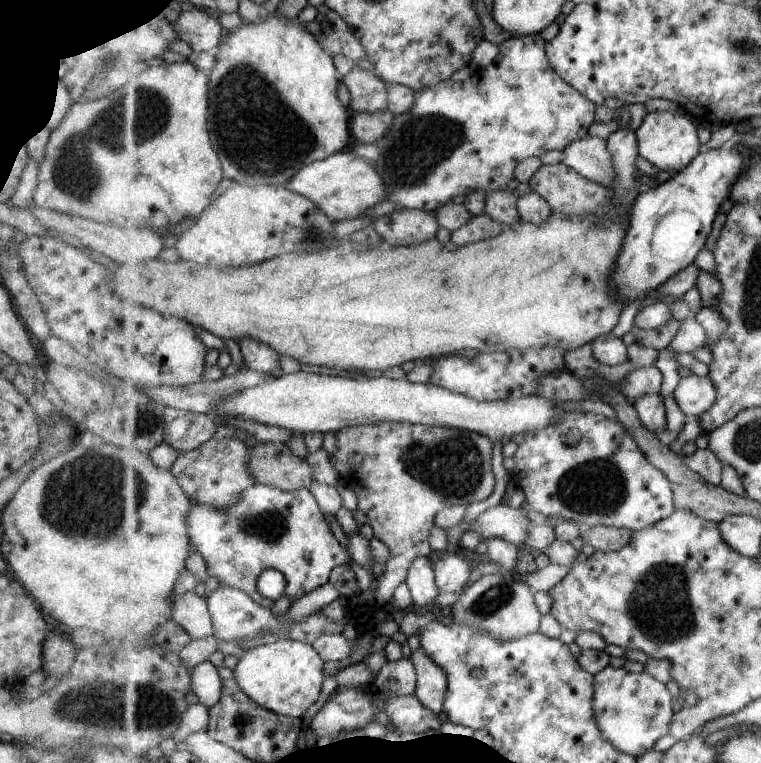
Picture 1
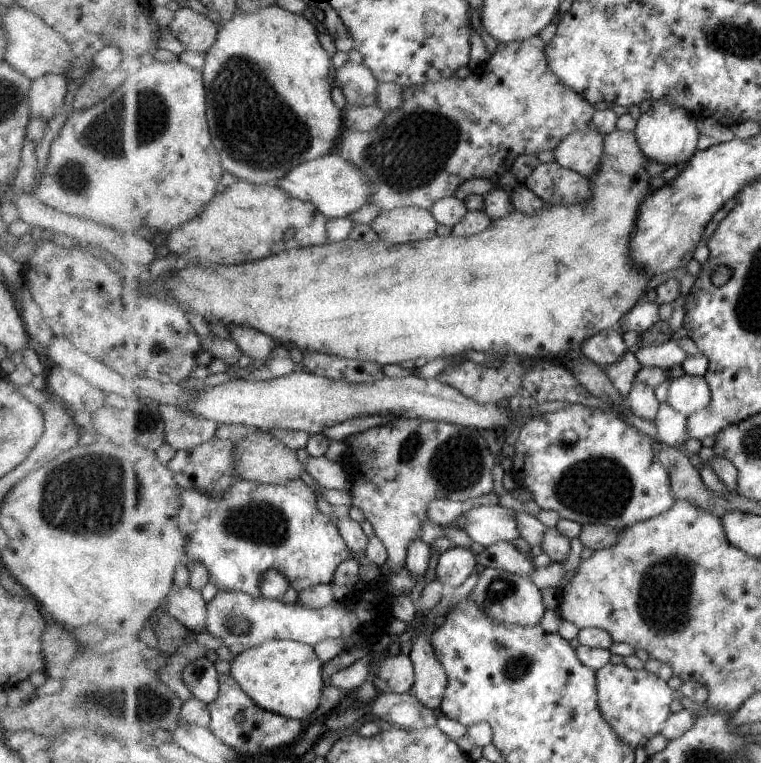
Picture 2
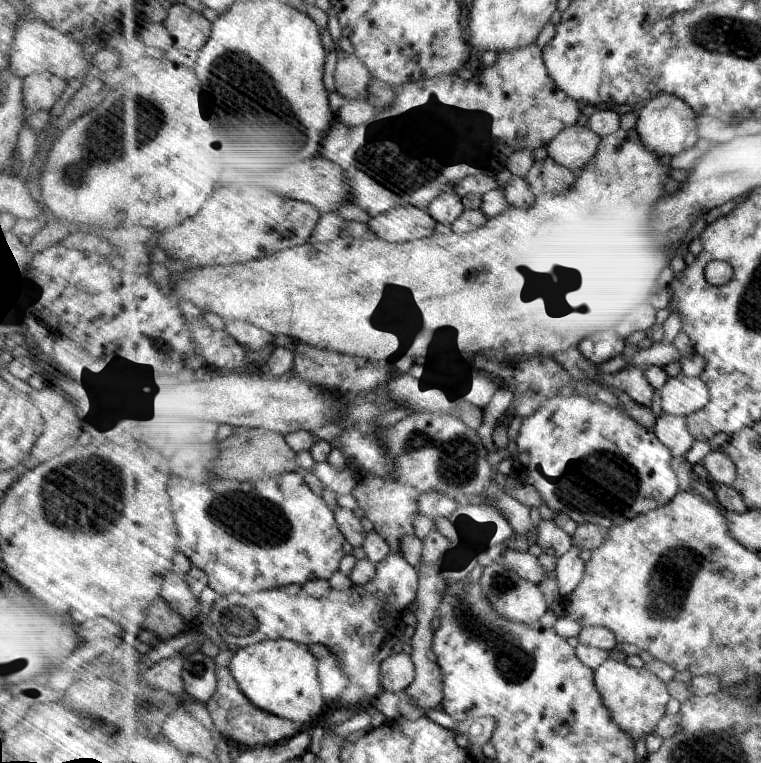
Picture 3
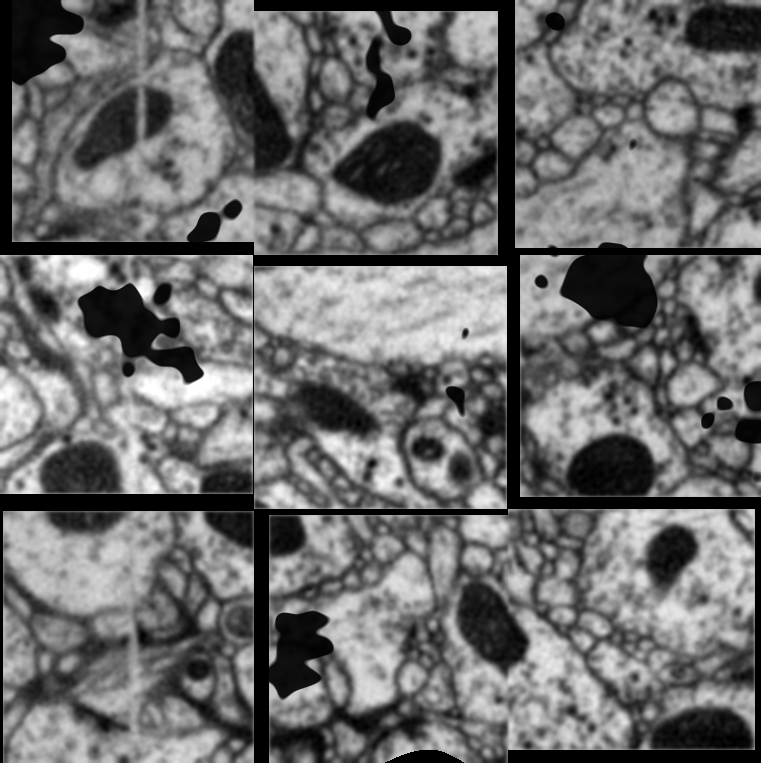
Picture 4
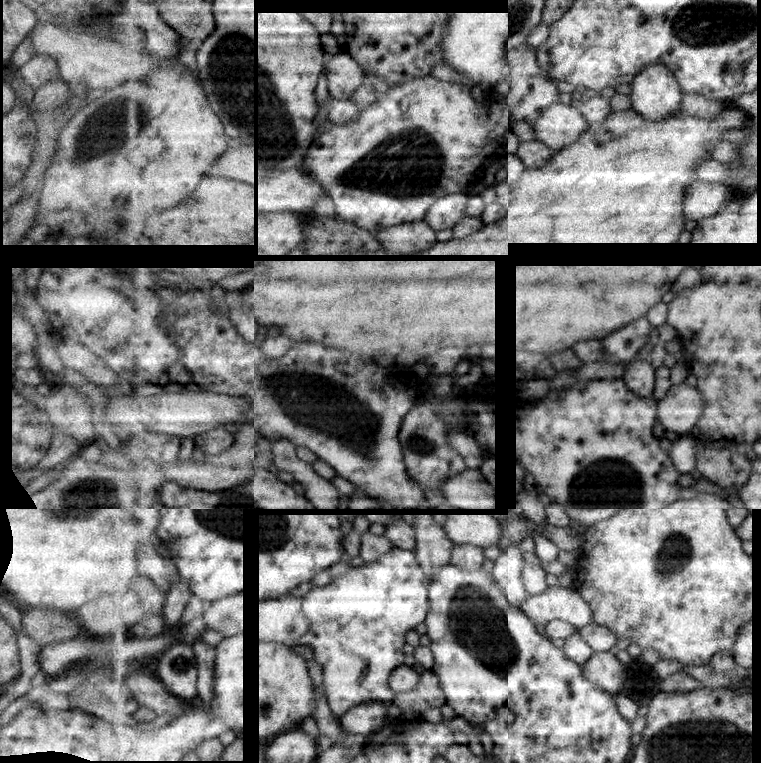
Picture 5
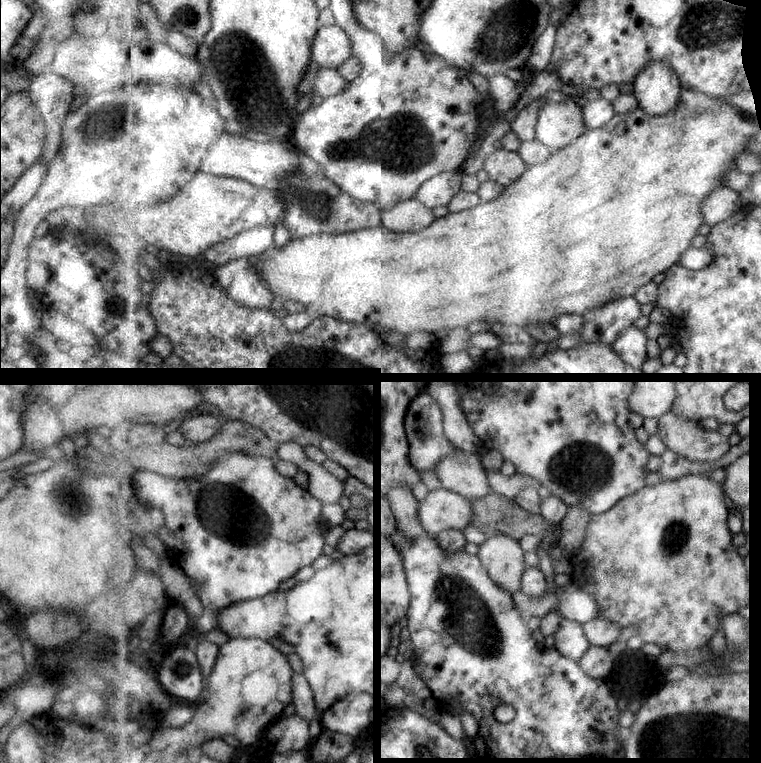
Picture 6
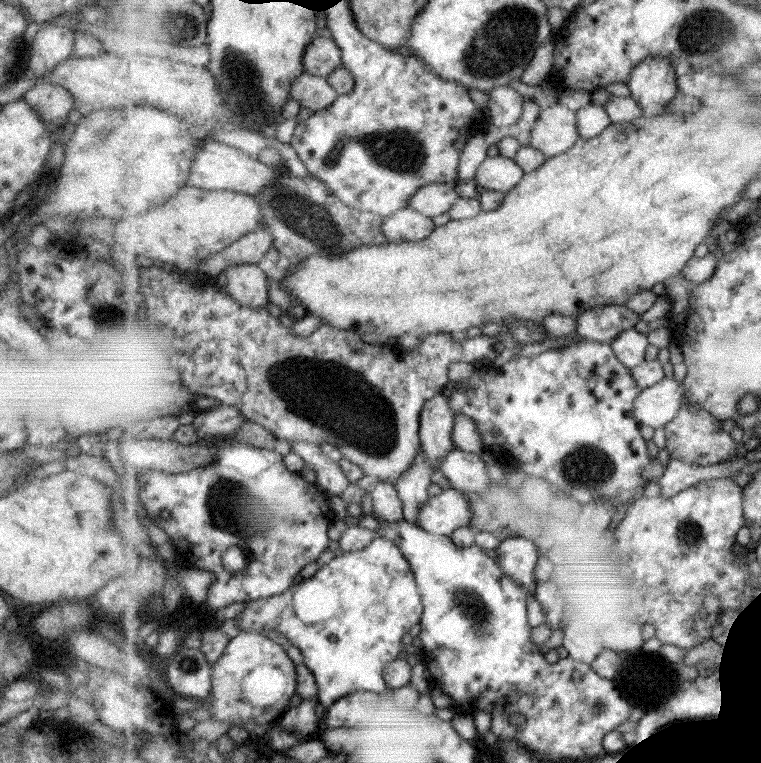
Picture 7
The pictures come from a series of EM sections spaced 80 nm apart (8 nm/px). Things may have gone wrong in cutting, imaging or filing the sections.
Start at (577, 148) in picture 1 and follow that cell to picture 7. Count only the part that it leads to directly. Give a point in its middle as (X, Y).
(558, 130)

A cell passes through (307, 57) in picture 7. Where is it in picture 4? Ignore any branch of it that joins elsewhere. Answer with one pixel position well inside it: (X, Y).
(336, 83)

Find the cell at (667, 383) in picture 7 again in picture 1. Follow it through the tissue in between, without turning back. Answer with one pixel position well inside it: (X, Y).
(696, 394)

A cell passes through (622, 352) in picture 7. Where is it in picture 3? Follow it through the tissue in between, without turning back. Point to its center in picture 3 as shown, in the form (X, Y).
(631, 379)

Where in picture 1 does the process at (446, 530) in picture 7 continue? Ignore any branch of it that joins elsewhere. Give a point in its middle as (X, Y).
(509, 523)

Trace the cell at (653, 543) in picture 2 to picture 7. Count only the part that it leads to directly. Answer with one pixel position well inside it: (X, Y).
(675, 565)

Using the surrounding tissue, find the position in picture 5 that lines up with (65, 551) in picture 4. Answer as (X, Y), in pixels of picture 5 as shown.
(50, 546)

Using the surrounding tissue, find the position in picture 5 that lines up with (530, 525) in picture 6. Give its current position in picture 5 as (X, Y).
(534, 529)

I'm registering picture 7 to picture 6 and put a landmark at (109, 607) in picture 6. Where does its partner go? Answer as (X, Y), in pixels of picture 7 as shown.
(117, 604)

